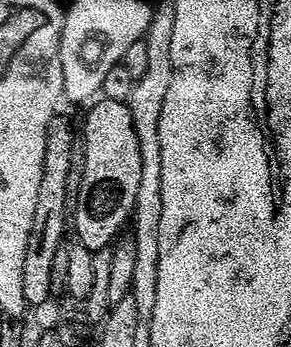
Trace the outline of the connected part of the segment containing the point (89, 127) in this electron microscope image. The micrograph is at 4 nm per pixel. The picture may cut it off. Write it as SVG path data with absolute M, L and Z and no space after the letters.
M99 99L91 107L83 121L83 133L81 129L83 174L75 197L73 193L73 229L75 225L78 244L94 251L108 248L123 225L125 229L130 222L137 183L141 183L141 147L137 147L137 131L133 131L128 102Z

